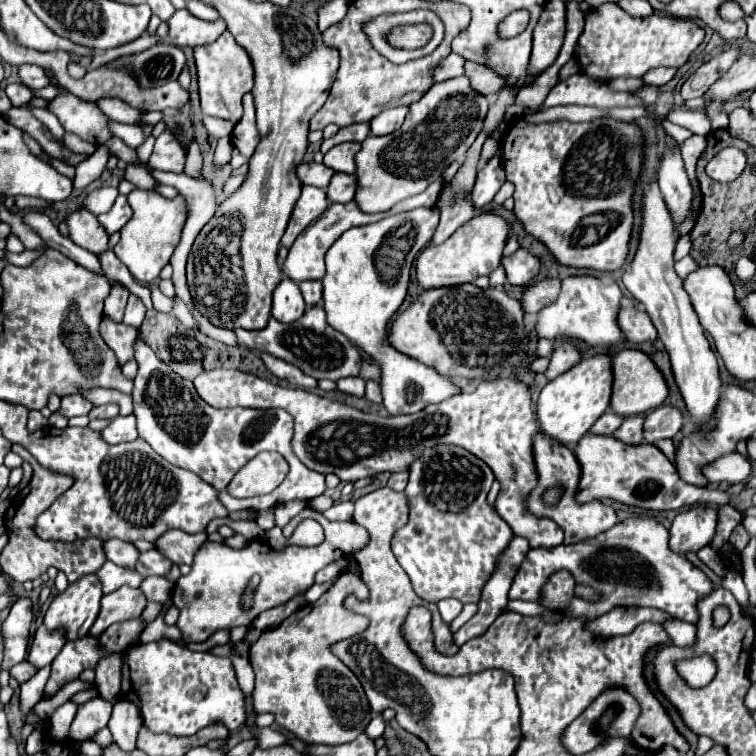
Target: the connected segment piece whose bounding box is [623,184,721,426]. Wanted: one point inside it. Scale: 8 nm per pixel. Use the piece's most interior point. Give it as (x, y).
(651, 279)

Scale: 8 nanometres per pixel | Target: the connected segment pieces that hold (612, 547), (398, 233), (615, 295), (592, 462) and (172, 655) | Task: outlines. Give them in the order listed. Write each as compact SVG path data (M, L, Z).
M627 518L613 528L605 530L605 534L597 534L585 542L577 544L559 544L557 548L537 548L529 550L525 560L519 566L519 572L509 590L509 600L525 600L525 602L541 602L543 586L549 578L559 570L569 570L577 584L593 588L599 596L595 602L587 602L579 596L573 596L569 606L561 612L573 618L593 620L613 608L661 608L685 622L697 622L697 602L713 590L713 582L709 576L691 564L687 558L675 554L667 546L669 532L655 518Z
M417 208L389 216L381 222L343 232L325 256L327 274L323 278L323 306L329 326L347 336L371 358L373 364L381 368L383 406L391 416L413 414L429 404L437 404L463 392L453 380L409 358L407 354L401 354L389 346L387 340L389 322L407 296L413 260L417 252L429 244L437 222L437 208Z
M569 276L563 280L563 288L561 294L557 298L555 304L547 306L545 310L541 310L537 314L537 322L535 322L535 330L539 338L557 338L559 334L565 338L581 338L585 342L589 342L591 346L609 346L609 344L617 344L623 340L623 334L617 326L617 310L621 306L621 290L617 284L605 284L601 278L595 276Z
M585 434L577 442L573 452L581 464L581 482L577 492L579 502L611 498L621 504L639 506L647 510L679 510L683 506L705 504L705 502L713 502L717 506L729 506L731 500L731 496L725 490L713 486L699 488L683 482L671 460L655 444L625 446L619 438Z
M169 638L155 642L137 642L129 646L121 656L121 690L119 700L135 704L141 712L143 726L155 734L173 734L173 736L191 736L203 726L213 722L223 722L229 730L237 730L245 722L245 694L237 684L233 666L229 658L219 658L209 652L193 652Z

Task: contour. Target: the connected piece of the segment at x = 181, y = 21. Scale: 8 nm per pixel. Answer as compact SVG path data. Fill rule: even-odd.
M177 10L167 20L167 26L169 26L169 42L179 48L209 44L227 28L221 18L215 22L205 22L191 16L187 10Z

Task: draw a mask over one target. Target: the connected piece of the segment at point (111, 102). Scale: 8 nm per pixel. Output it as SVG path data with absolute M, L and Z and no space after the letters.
M102 98L97 101L97 105L110 119L121 123L147 122L147 124L157 124L163 118L160 111L142 113L119 98Z

